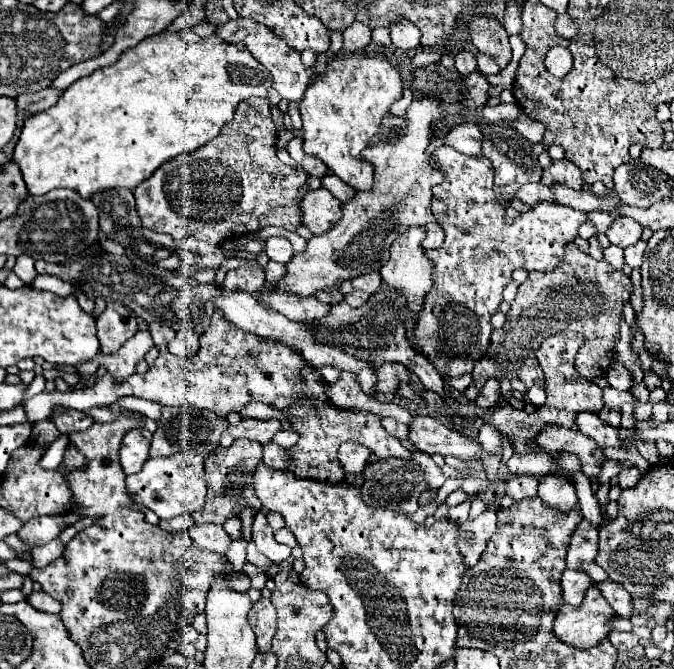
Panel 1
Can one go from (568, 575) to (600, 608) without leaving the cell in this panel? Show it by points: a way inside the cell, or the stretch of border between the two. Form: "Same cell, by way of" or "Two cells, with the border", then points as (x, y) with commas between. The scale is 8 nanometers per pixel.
Two cells, with the border (564, 604), (568, 604), (574, 607), (581, 606), (584, 600), (584, 595), (586, 594), (588, 587), (591, 586), (593, 582)

